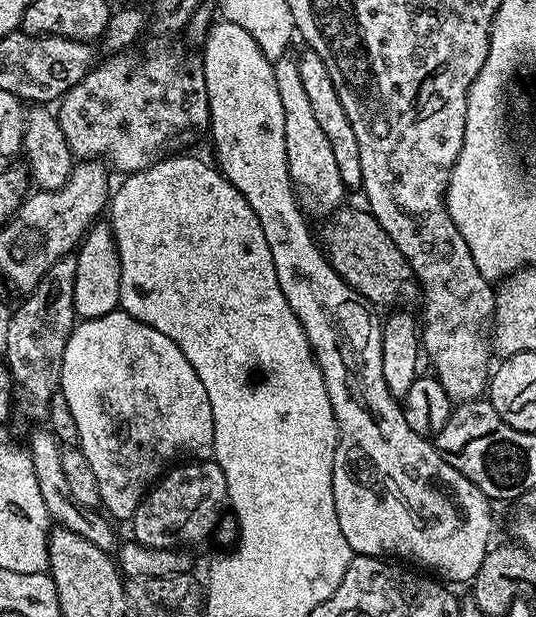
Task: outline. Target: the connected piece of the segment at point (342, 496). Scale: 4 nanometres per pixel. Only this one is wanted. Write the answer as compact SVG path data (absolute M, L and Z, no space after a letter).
M225 20L215 21L211 25L200 53L204 84L208 88L210 101L208 134L214 137L214 150L218 153L217 169L225 181L233 184L246 197L255 223L264 232L264 240L268 240L276 280L280 280L280 292L284 292L288 308L296 312L308 336L308 344L328 388L328 398L332 400L332 410L338 421L332 496L336 500L336 520L340 520L344 540L348 540L355 555L401 560L423 571L433 572L450 584L473 583L476 572L480 572L480 564L484 564L487 550L492 546L490 533L494 530L494 518L490 515L491 499L480 492L472 480L456 472L456 468L452 468L452 464L440 456L431 439L408 428L401 401L388 392L388 384L384 384L384 368L380 368L383 319L378 318L379 311L374 303L352 289L330 267L330 261L326 259L315 235L314 238L310 235L310 226L302 215L303 207L294 181L290 178L284 138L284 103L276 88L274 62L260 52L260 44L256 44L256 40L252 40L251 34L244 32L240 24Z

